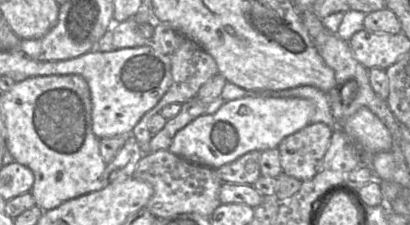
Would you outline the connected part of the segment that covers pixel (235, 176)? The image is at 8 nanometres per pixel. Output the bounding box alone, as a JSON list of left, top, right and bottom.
[216,151,261,185]

